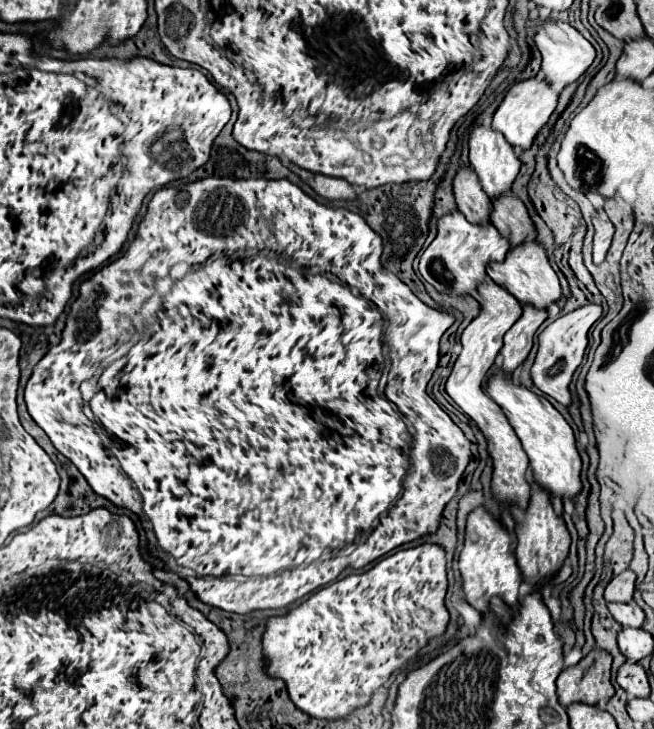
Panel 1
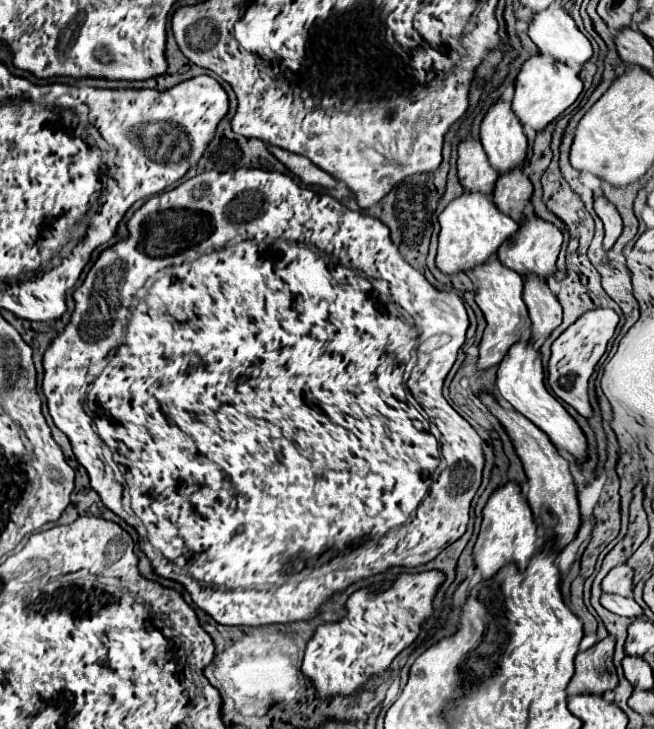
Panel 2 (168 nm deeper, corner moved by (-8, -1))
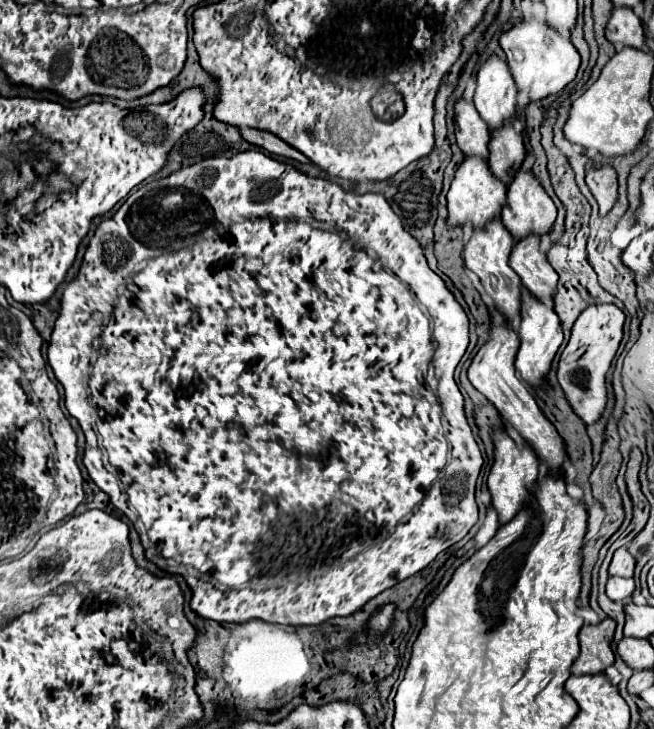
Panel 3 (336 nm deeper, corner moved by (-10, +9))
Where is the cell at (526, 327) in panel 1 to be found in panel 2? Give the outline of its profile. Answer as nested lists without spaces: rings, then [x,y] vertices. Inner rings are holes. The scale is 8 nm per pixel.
[[[535,274],[525,276],[525,290],[523,302],[529,310],[533,322],[533,344],[543,344],[547,336],[561,324],[561,304],[557,302],[555,294],[547,286],[547,282]]]

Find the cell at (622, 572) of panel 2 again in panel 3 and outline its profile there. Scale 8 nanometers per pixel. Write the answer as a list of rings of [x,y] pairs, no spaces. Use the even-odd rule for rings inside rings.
[[[619,548],[613,554],[613,560],[609,564],[609,576],[633,576],[633,568],[635,568],[635,558],[627,552],[627,548]]]

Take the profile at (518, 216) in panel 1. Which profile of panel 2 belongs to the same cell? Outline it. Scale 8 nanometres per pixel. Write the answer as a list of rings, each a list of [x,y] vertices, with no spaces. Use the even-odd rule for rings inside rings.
[[[513,166],[509,172],[499,174],[493,190],[493,202],[503,214],[513,216],[515,222],[521,222],[523,208],[531,198],[531,192],[533,192],[533,186],[529,178],[523,174],[523,168]]]

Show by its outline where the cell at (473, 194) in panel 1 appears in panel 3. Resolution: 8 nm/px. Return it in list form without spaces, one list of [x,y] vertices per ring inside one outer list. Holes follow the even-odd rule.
[[[459,100],[455,104],[455,136],[457,146],[465,156],[475,156],[481,160],[489,160],[489,128],[477,114],[475,106]]]

